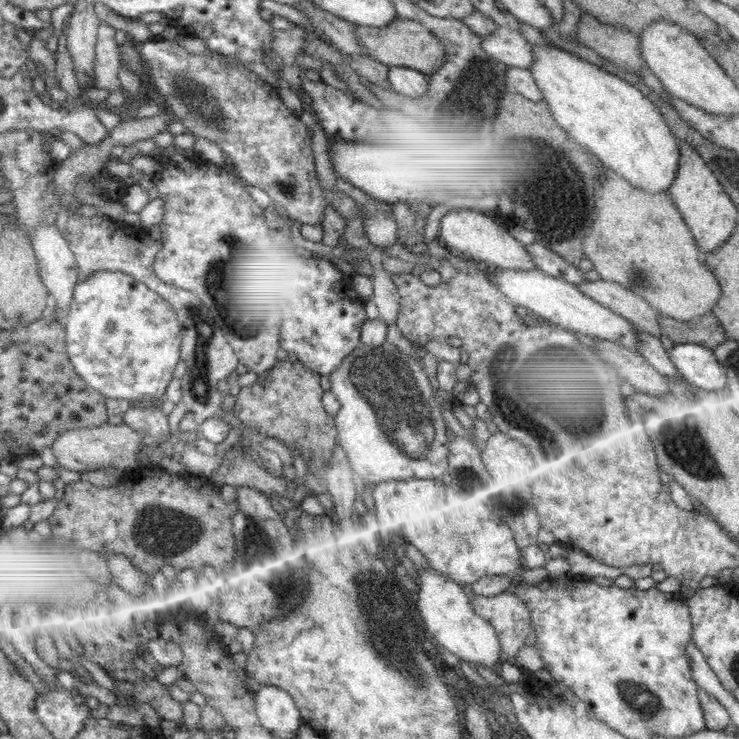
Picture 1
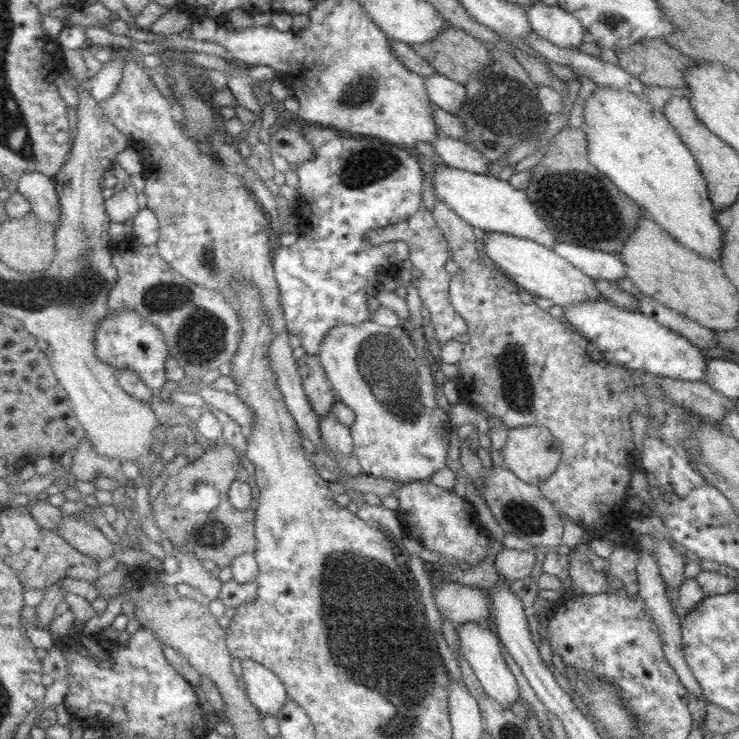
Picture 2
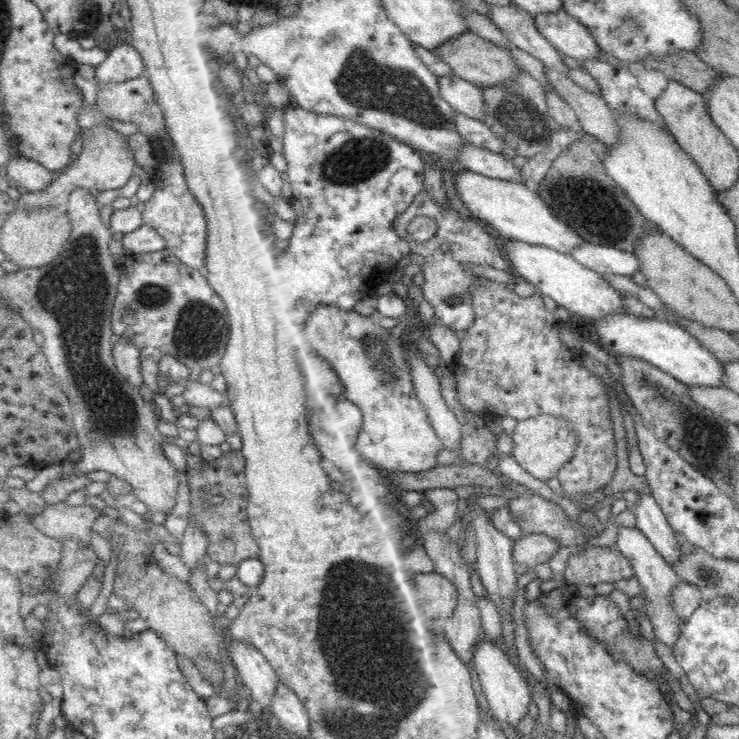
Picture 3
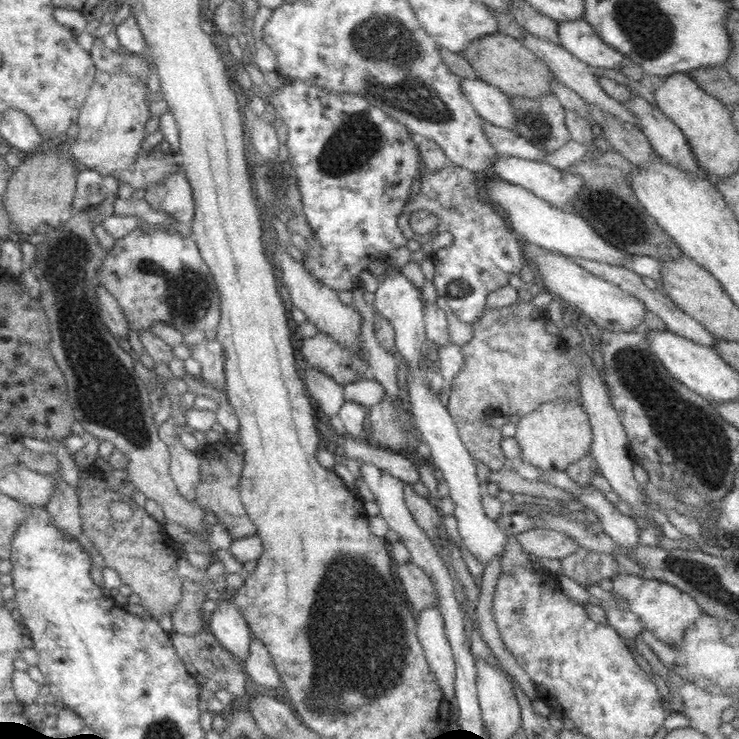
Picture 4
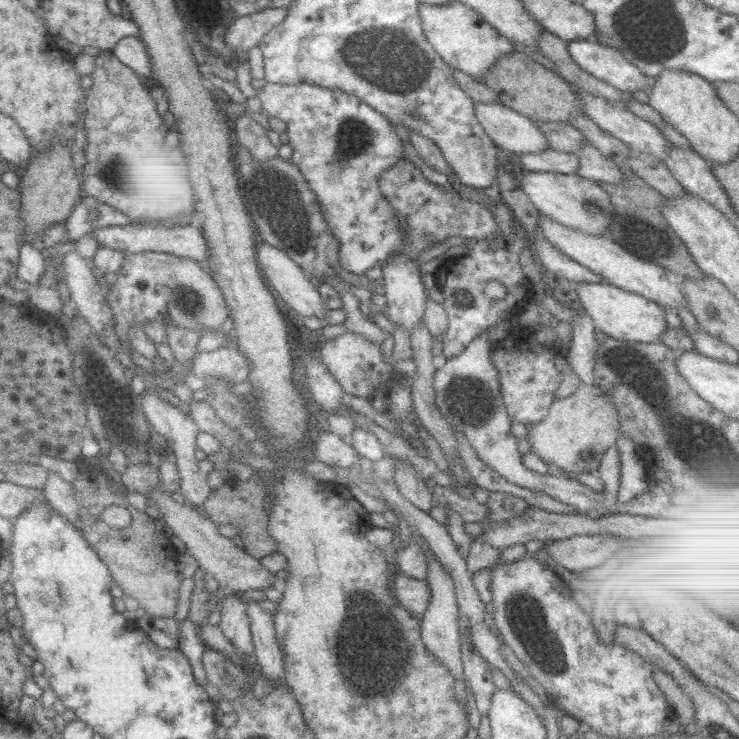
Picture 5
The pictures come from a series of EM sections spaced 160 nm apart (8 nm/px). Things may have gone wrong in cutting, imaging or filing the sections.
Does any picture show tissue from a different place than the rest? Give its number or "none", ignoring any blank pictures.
none

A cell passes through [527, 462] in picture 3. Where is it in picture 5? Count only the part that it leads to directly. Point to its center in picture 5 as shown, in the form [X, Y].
[578, 430]

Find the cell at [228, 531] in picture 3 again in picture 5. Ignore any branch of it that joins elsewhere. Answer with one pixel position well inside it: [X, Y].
[239, 503]

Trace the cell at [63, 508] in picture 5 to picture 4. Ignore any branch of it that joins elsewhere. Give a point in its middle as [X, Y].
[65, 505]

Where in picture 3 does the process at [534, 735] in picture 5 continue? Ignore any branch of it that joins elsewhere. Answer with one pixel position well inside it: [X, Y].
[506, 694]

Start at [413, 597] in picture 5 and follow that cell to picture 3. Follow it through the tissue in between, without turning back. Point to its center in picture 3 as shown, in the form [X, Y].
[436, 595]

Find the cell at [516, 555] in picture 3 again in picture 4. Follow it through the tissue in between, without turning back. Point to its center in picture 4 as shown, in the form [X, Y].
[543, 544]

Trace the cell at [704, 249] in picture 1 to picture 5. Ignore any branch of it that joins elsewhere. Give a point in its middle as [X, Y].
[688, 102]

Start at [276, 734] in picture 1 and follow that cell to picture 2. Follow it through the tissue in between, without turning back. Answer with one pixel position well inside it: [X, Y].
[263, 689]

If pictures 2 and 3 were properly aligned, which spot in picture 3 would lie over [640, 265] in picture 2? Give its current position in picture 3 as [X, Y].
[638, 260]

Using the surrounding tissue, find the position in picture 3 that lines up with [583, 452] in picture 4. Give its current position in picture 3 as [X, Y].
[588, 454]

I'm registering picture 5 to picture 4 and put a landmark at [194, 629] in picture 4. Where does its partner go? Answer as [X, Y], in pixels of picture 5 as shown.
[206, 647]

